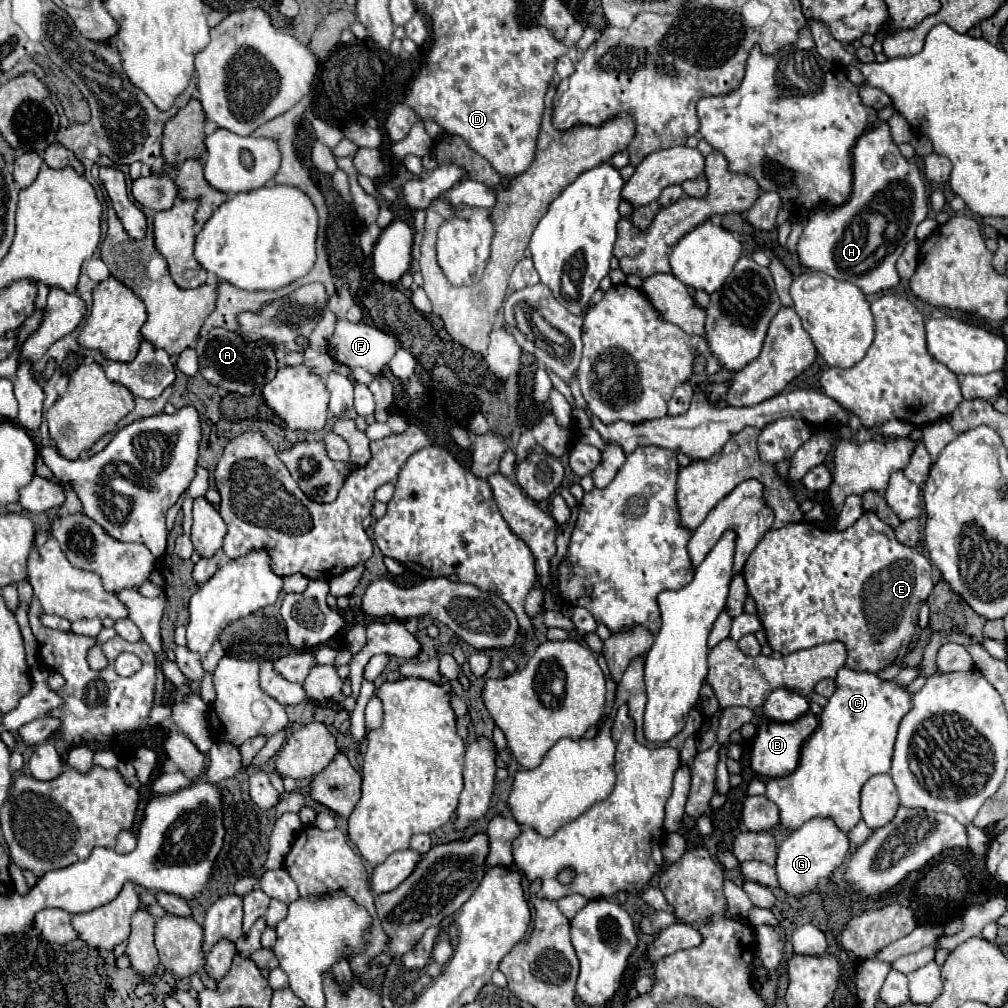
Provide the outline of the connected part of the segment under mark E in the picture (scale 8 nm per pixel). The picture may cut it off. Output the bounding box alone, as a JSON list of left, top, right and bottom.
[743,512,933,672]

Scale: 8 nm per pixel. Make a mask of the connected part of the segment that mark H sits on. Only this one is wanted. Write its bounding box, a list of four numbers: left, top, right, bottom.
[799,122,929,296]

